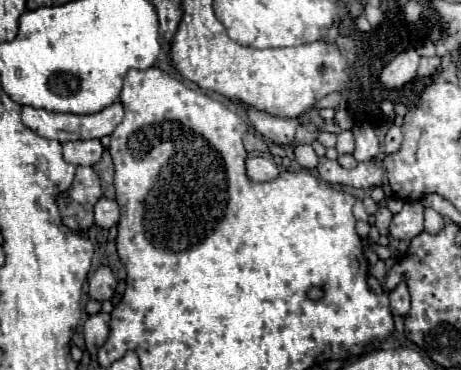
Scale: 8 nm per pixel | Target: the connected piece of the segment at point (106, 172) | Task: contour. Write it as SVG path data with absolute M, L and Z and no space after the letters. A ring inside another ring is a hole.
M105 151L105 153L103 153L101 161L99 161L99 163L95 163L95 165L93 165L93 169L95 169L95 173L97 173L97 175L99 175L99 179L101 179L103 195L105 195L107 199L113 199L113 197L115 197L115 189L113 189L113 161L111 161L109 151Z

